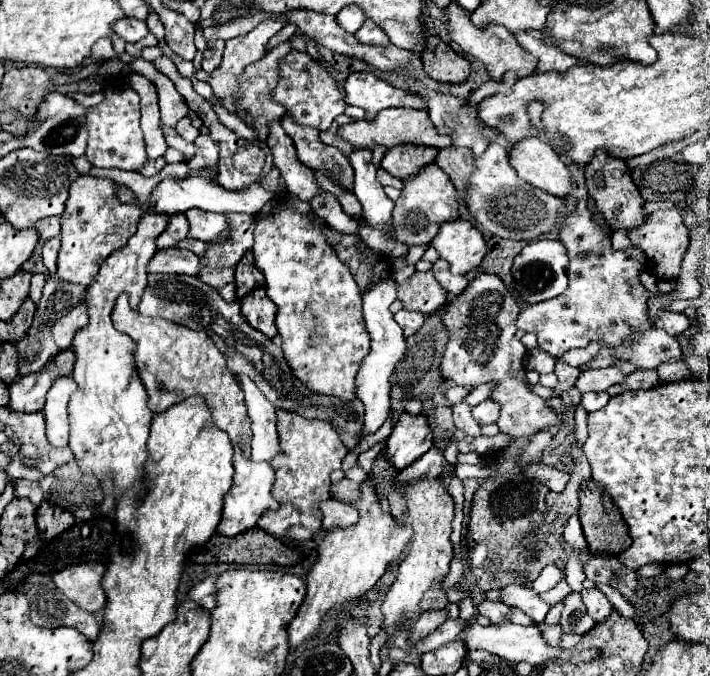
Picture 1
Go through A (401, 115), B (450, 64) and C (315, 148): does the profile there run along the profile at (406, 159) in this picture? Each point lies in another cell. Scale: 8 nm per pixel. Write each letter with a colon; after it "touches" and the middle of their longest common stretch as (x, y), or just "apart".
A: touches (412, 146)
B: apart
C: apart

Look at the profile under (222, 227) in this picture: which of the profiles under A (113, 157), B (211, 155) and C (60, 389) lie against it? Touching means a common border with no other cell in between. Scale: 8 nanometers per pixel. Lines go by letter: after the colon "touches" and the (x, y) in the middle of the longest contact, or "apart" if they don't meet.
A: apart
B: apart
C: apart

